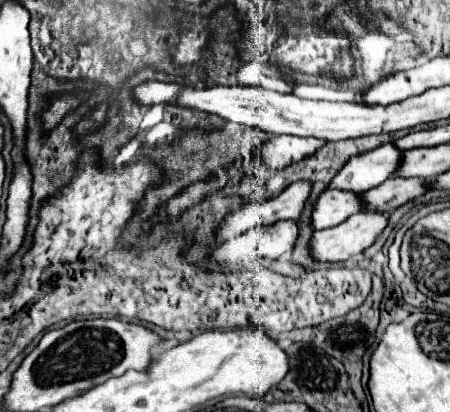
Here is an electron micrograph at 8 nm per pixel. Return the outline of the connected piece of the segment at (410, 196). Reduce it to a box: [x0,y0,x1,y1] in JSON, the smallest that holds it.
[363,177,429,211]

